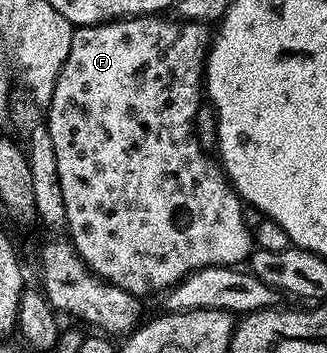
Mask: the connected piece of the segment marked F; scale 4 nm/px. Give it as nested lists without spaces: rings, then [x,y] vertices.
[[[136,16],[134,18],[116,18],[114,22],[99,22],[95,26],[81,26],[75,30],[73,40],[69,44],[69,56],[65,60],[65,64],[61,68],[61,76],[57,76],[57,84],[53,88],[53,96],[51,97],[50,106],[45,110],[45,121],[48,128],[49,136],[53,140],[54,155],[57,158],[57,173],[60,176],[61,191],[65,202],[65,216],[67,217],[66,233],[69,235],[69,241],[78,252],[79,258],[88,271],[94,274],[96,278],[108,282],[110,286],[121,288],[125,292],[136,296],[144,296],[143,294],[158,295],[164,290],[168,290],[170,286],[176,286],[187,274],[192,274],[195,270],[201,268],[209,268],[210,266],[234,266],[246,263],[250,259],[253,243],[251,243],[251,230],[247,227],[247,218],[243,215],[245,211],[245,203],[239,197],[239,193],[231,186],[226,174],[223,173],[223,167],[214,157],[211,158],[207,154],[203,154],[203,150],[199,147],[199,138],[195,135],[195,117],[199,114],[199,101],[202,103],[205,98],[205,67],[207,64],[207,52],[209,49],[209,30],[204,23],[201,22],[180,22],[172,20],[167,16]]]

